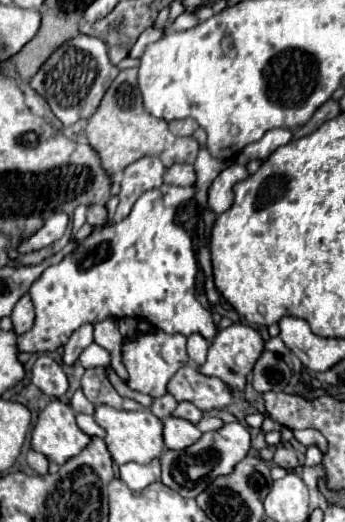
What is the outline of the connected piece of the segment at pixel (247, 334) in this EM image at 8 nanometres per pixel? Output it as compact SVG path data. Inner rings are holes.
M235 322L229 328L219 330L219 334L215 336L215 340L209 346L207 362L199 370L205 376L217 376L217 378L221 378L229 386L229 390L233 392L233 396L235 396L235 390L243 390L245 388L245 376L253 370L253 366L261 358L263 350L265 350L265 340L263 340L261 332L255 330L255 328L251 328L251 326L245 326L241 322Z

